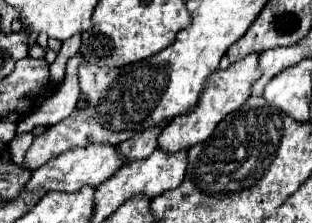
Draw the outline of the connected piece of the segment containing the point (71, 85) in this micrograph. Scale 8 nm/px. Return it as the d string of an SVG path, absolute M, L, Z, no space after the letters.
M74 55L68 61L66 77L64 77L64 83L60 85L56 97L48 99L34 115L30 115L22 123L18 123L16 133L28 133L38 125L48 125L48 123L54 125L54 123L66 119L74 111L78 95L80 95L80 85L78 85L78 65L80 63L82 63L80 55Z

